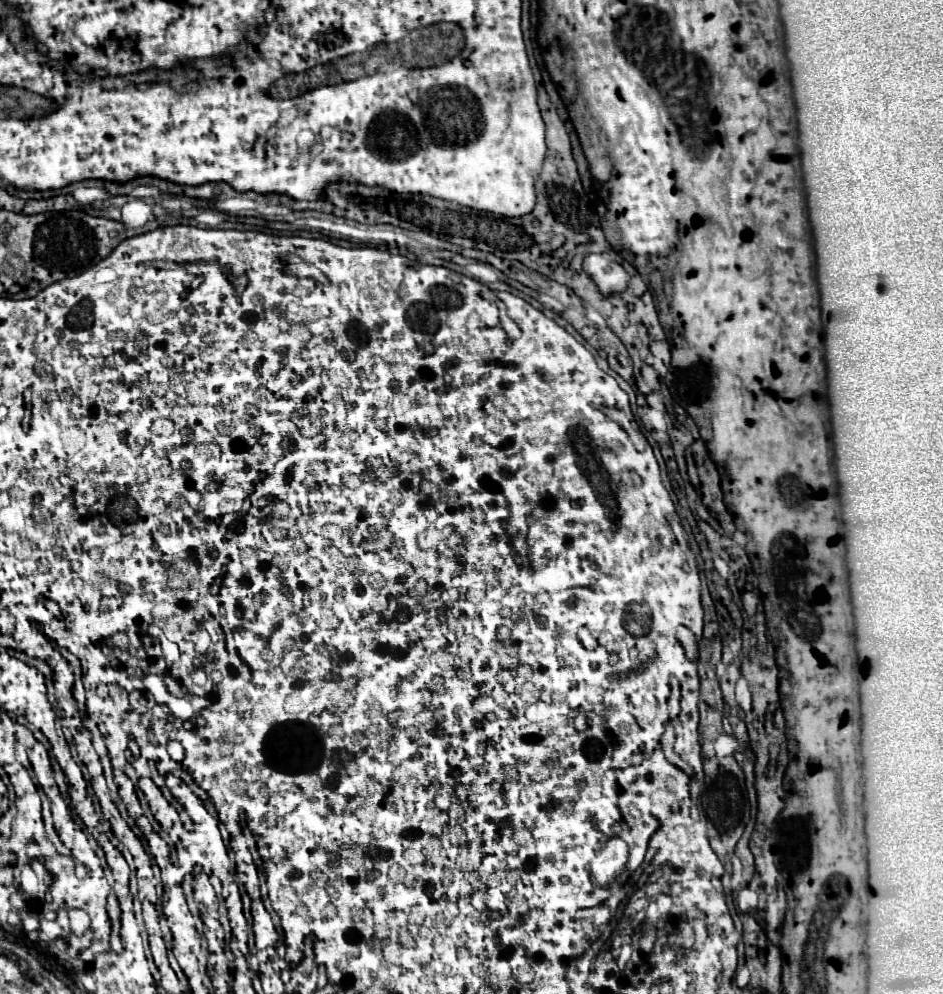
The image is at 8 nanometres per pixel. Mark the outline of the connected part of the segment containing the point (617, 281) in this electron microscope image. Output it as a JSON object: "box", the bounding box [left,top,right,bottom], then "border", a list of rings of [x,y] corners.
{"box":[583,254,629,294],"border":[[[589,254],[583,264],[603,294],[623,292],[627,288],[629,274],[615,260],[609,260],[603,254]]]}

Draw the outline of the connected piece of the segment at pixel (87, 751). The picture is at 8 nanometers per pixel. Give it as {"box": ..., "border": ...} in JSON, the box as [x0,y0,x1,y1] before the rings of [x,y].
{"box":[72,730,97,760],"border":[[[79,730],[72,732],[72,735],[79,760],[84,760],[84,755],[97,755],[90,738],[82,735]]]}

